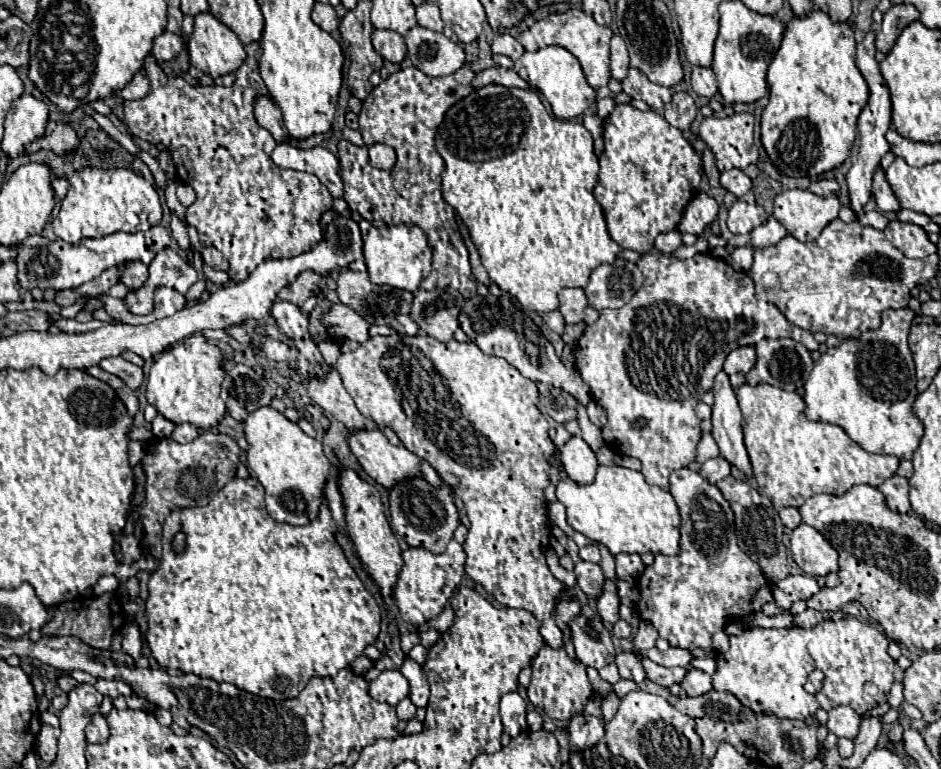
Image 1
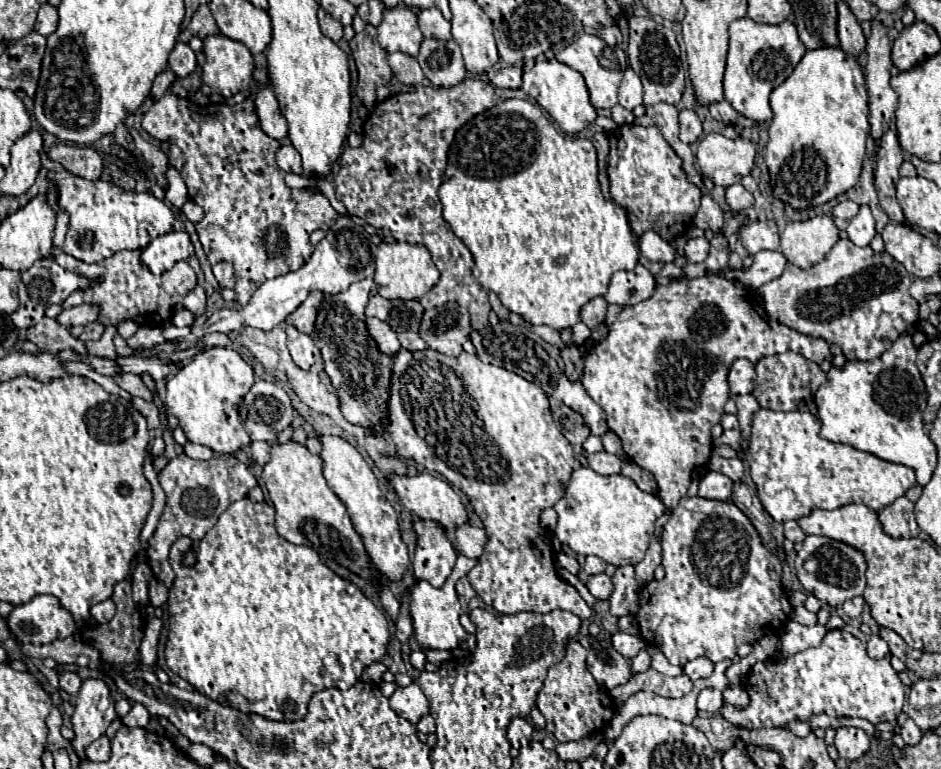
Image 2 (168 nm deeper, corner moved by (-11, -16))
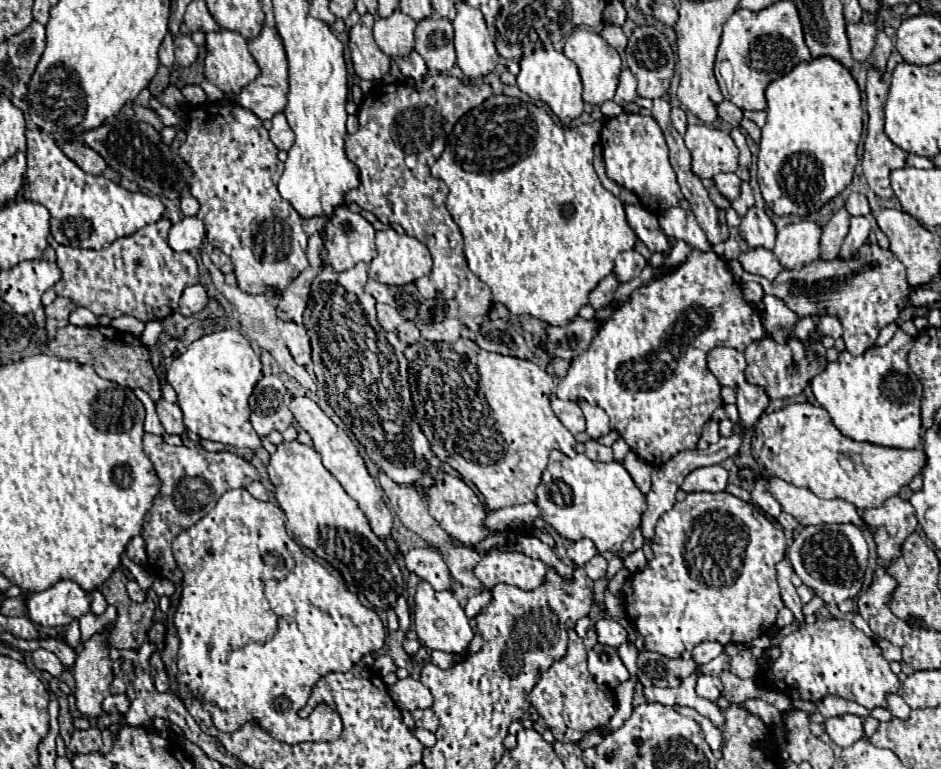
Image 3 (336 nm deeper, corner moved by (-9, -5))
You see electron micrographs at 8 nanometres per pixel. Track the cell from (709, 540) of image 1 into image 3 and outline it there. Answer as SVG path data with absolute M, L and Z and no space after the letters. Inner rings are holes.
M723 491L723 493L689 493L683 501L675 503L671 511L667 511L655 527L655 537L653 537L653 559L647 563L647 567L643 571L637 571L631 579L633 585L633 595L629 595L625 599L625 611L627 617L631 619L631 623L635 625L635 629L645 637L647 651L655 651L661 653L665 657L681 657L685 651L691 653L691 649L701 643L701 641L717 641L721 645L727 643L747 643L763 633L767 633L777 619L779 609L783 609L783 599L779 595L779 585L777 585L777 577L775 577L775 563L785 559L785 535L783 529L779 525L775 525L773 521L769 521L767 517L763 517L761 513L757 513L751 505L747 505L745 501L737 499L735 495Z

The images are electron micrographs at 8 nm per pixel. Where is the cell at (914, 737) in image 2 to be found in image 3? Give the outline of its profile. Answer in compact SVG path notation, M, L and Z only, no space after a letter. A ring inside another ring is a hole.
M887 695L887 703L889 703L889 711L891 711L893 717L903 719L903 721L909 719L911 709L909 709L909 705L901 699L901 695Z

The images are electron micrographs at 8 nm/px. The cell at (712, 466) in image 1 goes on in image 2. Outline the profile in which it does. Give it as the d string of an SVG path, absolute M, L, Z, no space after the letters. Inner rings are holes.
M707 472L699 480L699 496L707 500L729 500L731 488L733 488L733 480L719 472Z

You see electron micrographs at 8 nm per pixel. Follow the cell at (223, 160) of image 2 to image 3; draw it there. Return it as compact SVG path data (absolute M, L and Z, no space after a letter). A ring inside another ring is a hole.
M215 101L203 105L189 105L187 113L187 141L179 149L179 157L189 165L193 177L189 179L191 195L199 201L197 219L203 221L207 243L215 249L221 249L231 257L235 265L237 287L245 293L259 295L265 293L267 287L285 289L307 265L307 239L313 233L321 233L325 227L325 217L301 217L291 203L287 203L279 191L277 183L283 173L283 163L277 157L277 149L269 139L267 129L261 119L253 115L249 109L233 103L221 105Z

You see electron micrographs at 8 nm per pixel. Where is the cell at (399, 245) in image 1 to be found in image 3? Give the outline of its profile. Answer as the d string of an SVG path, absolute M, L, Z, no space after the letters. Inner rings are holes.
M393 229L377 231L377 257L369 263L369 279L375 279L385 285L407 285L431 273L433 261L425 243L409 235L399 235Z

